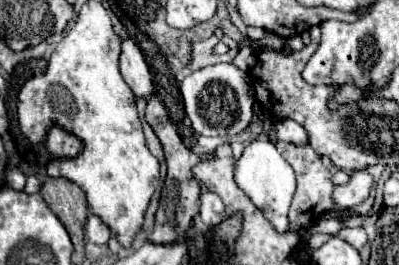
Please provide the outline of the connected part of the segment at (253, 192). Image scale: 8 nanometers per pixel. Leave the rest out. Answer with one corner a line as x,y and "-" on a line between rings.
258,138
244,146
242,156
234,164
234,182
254,202
254,206
264,212
264,216
272,222
272,226
278,232
288,230
288,208
290,208
290,198
294,196
296,190
296,180
290,164
282,158
282,154
276,150
276,146
270,140

